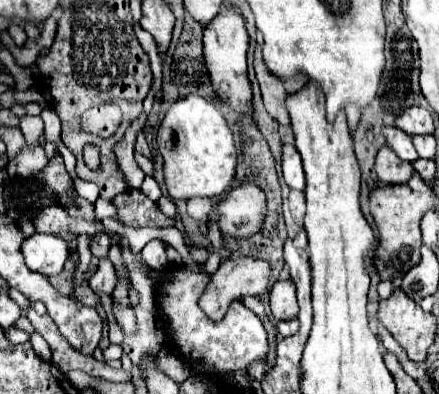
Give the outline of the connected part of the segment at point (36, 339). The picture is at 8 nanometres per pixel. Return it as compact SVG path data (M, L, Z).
M34 333L32 337L30 337L30 343L32 343L32 347L34 347L34 351L40 355L40 359L46 359L46 361L52 361L52 351L50 351L50 347L48 347L48 343L40 337L40 333Z

